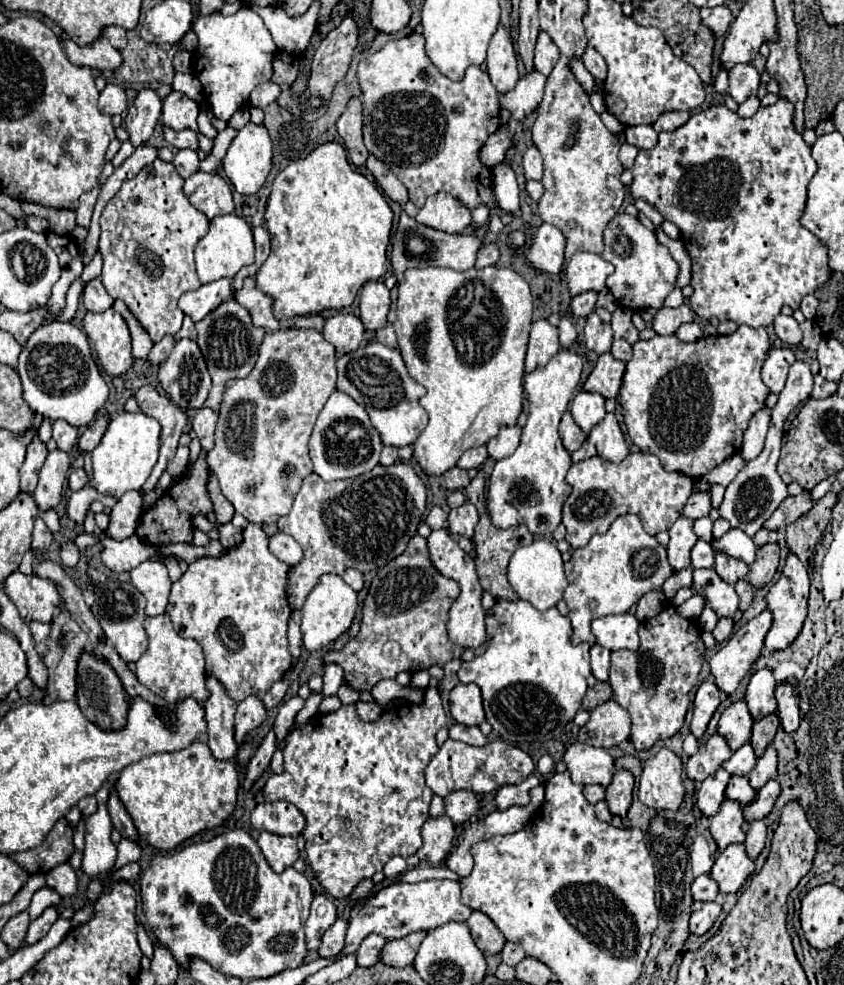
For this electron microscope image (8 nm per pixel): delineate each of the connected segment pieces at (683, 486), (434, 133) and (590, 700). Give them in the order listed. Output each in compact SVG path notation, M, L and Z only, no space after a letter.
M630 453L622 463L610 463L602 457L590 457L574 463L566 475L572 493L564 503L562 523L566 527L566 541L576 549L584 547L596 533L606 533L614 519L634 513L640 517L650 535L658 535L674 525L682 507L692 495L694 481L682 473L668 473L662 469L656 455Z
M410 33L402 39L388 41L380 51L360 61L358 83L364 105L364 145L378 157L408 189L410 201L420 209L430 195L440 191L462 199L470 209L486 203L496 207L492 173L478 159L478 151L500 125L500 101L488 73L472 65L466 69L462 81L450 81L442 75L424 51L424 35Z
M598 681L594 687L590 687L590 689L586 691L586 695L584 695L584 699L582 699L582 709L592 711L594 707L606 703L608 699L612 699L612 687L610 687L610 683L600 683L600 681Z

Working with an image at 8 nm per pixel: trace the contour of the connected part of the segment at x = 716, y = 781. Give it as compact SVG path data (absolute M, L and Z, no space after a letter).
M722 767L702 781L696 797L698 797L698 807L706 817L712 817L714 813L718 813L718 807L726 799L724 791L726 791L728 781L730 781L730 773Z

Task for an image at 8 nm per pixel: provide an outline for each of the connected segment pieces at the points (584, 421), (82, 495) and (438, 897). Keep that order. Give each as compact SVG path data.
M580 391L570 407L570 413L574 417L574 421L578 423L578 427L588 433L596 423L600 423L606 415L604 409L604 397L598 393L588 393L588 391Z
M86 485L86 487L82 487L82 489L78 489L78 491L74 491L70 495L68 509L66 509L68 511L68 517L74 519L78 525L82 525L84 519L86 519L86 513L88 513L88 505L92 501L102 501L108 507L112 507L116 503L116 499L106 497L106 495L100 495L92 485Z
M434 879L420 883L392 883L352 907L346 931L346 945L340 955L356 953L362 939L366 939L366 935L370 933L378 933L386 939L400 939L414 931L432 931L448 921L466 921L470 913L472 909L460 901L458 881Z

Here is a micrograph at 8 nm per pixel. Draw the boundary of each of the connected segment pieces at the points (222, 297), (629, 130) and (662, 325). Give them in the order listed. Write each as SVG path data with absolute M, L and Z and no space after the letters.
M218 279L212 283L202 285L196 291L188 291L180 297L178 307L192 317L192 321L204 319L210 311L214 311L220 303L228 301L232 297L230 279Z
M638 125L638 127L626 127L626 143L634 145L636 149L652 149L658 143L658 133L652 129L652 125Z
M680 305L676 309L662 307L654 317L652 329L658 335L672 335L682 323L690 323L690 321L694 321L694 311L688 305Z

